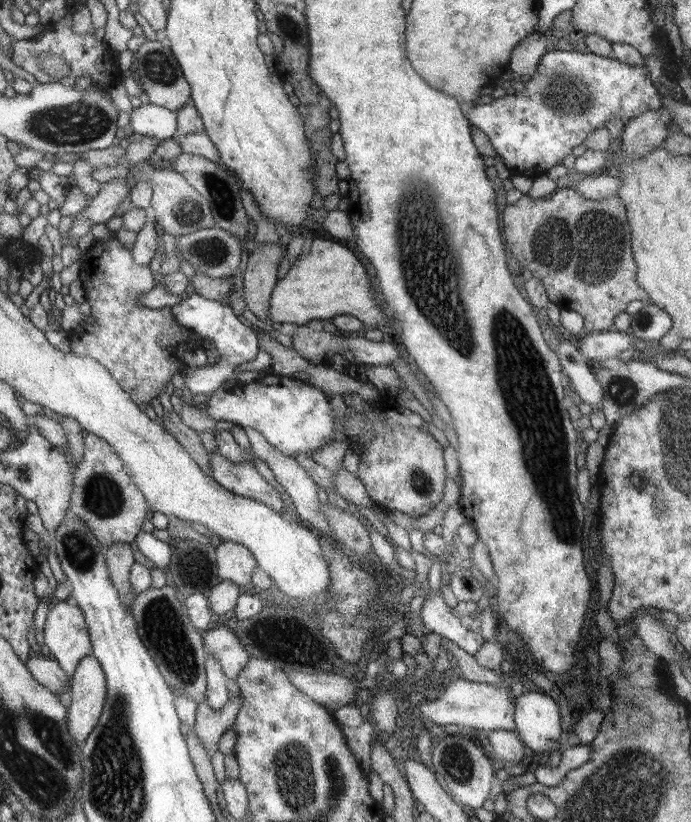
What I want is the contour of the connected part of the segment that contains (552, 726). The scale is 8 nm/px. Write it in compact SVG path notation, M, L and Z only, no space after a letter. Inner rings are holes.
M530 691L520 695L514 702L514 725L519 740L532 750L537 756L544 757L558 748L557 738L561 734L559 725L559 711L557 705L544 693Z

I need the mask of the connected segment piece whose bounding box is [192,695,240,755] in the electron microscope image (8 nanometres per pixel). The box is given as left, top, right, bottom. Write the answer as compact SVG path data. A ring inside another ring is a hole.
M232 695L219 710L213 710L206 702L196 705L192 732L208 755L217 750L221 734L234 723L239 705L238 695Z

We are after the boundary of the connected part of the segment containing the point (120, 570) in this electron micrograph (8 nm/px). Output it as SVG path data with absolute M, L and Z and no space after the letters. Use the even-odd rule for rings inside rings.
M115 543L105 547L103 558L107 566L107 574L112 580L113 586L116 586L121 604L124 604L130 610L133 594L130 592L129 572L134 559L130 544Z

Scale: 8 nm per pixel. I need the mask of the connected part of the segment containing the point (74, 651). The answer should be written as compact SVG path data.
M54 601L44 624L43 643L69 680L77 661L91 655L83 611L72 601Z

